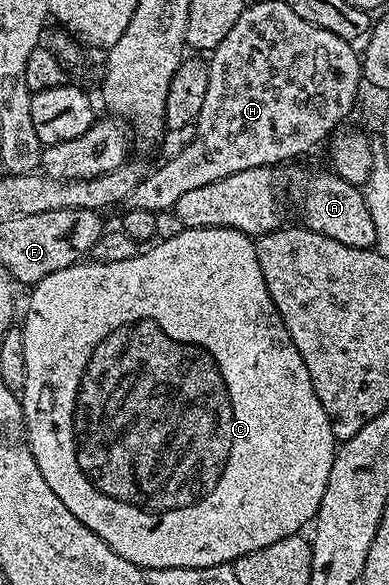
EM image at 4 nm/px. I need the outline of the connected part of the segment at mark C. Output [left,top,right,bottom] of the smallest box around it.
[20,228,336,569]

